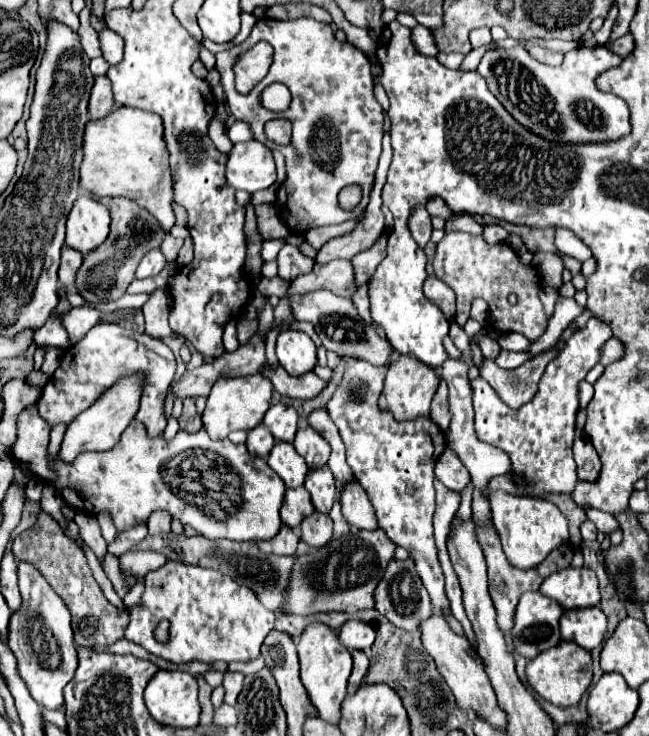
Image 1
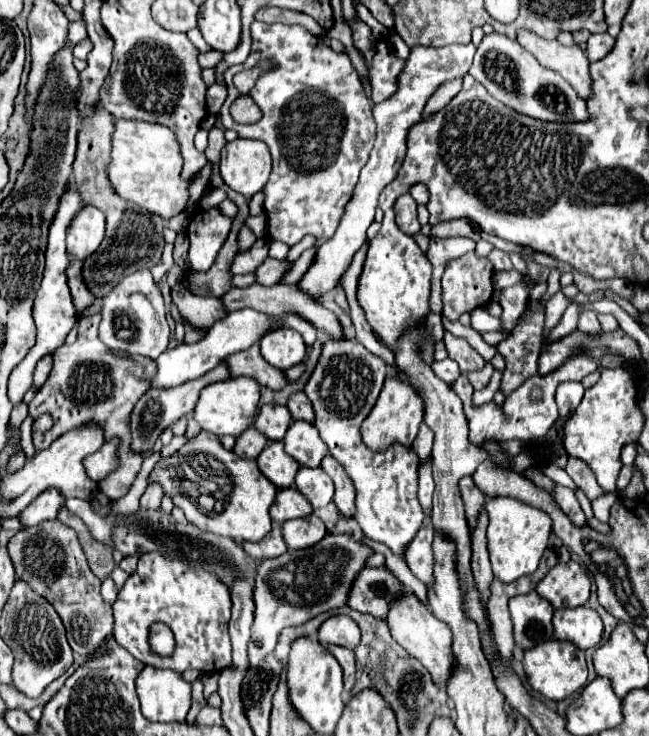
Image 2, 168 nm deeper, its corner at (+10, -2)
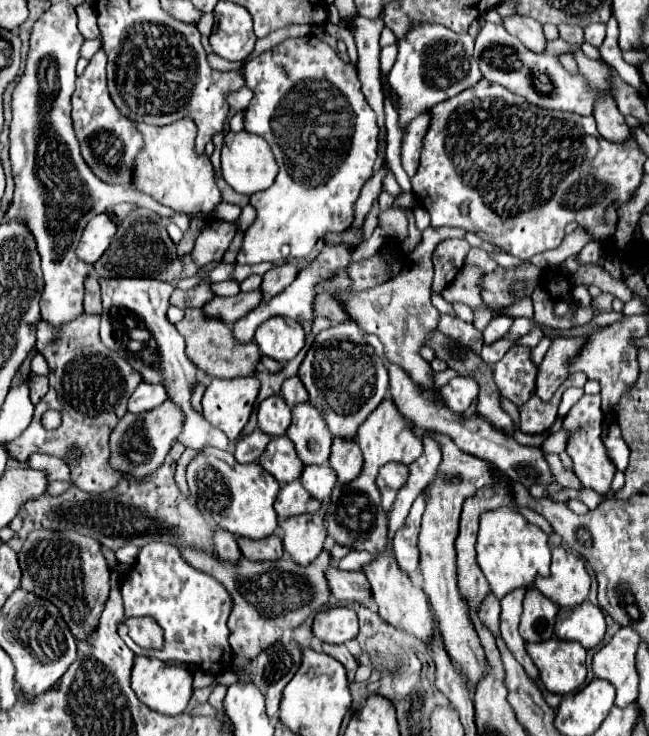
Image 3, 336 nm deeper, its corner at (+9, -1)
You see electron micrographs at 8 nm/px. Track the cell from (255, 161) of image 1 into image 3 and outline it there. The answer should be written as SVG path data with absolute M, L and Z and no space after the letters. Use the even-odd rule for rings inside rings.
M227 132L225 134L225 144L221 150L221 170L223 170L223 178L225 182L239 194L255 194L259 190L267 190L275 176L277 176L277 162L273 158L273 152L269 148L269 144L257 136L257 134L249 134L249 132Z

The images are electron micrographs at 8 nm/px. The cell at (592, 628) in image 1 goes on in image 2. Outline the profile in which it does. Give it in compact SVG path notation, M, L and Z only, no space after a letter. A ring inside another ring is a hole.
M588 605L554 611L554 639L558 641L570 641L586 651L600 643L602 633L602 619Z

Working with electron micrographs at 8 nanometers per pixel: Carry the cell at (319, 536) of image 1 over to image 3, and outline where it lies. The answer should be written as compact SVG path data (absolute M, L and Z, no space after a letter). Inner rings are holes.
M319 514L291 516L279 526L283 532L283 546L297 564L307 566L323 550L327 526Z

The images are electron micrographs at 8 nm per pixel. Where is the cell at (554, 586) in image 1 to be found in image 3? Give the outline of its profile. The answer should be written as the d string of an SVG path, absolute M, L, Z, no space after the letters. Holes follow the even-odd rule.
M565 548L553 550L551 574L547 578L535 578L535 588L563 608L575 608L585 602L589 586L591 578L585 570L585 562Z

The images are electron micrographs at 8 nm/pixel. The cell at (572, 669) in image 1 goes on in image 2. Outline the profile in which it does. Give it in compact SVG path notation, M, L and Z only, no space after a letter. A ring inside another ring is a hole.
M550 639L546 643L540 643L538 647L526 649L522 663L524 663L524 671L528 675L530 685L552 701L562 701L586 685L588 669L586 669L584 653L570 641Z

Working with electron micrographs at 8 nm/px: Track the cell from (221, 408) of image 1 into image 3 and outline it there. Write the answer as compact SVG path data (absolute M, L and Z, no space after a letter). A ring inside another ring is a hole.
M257 376L233 380L213 378L203 394L203 416L211 426L223 430L227 438L235 442L253 412L257 394Z

